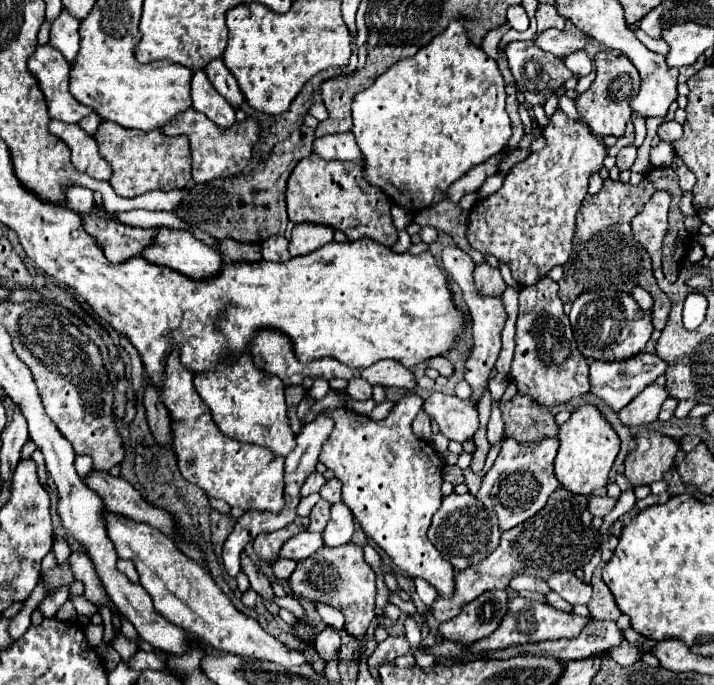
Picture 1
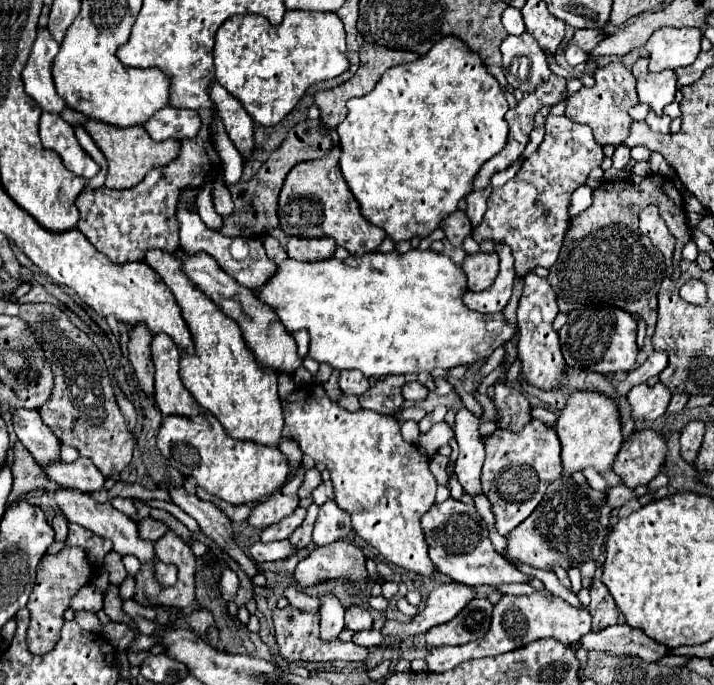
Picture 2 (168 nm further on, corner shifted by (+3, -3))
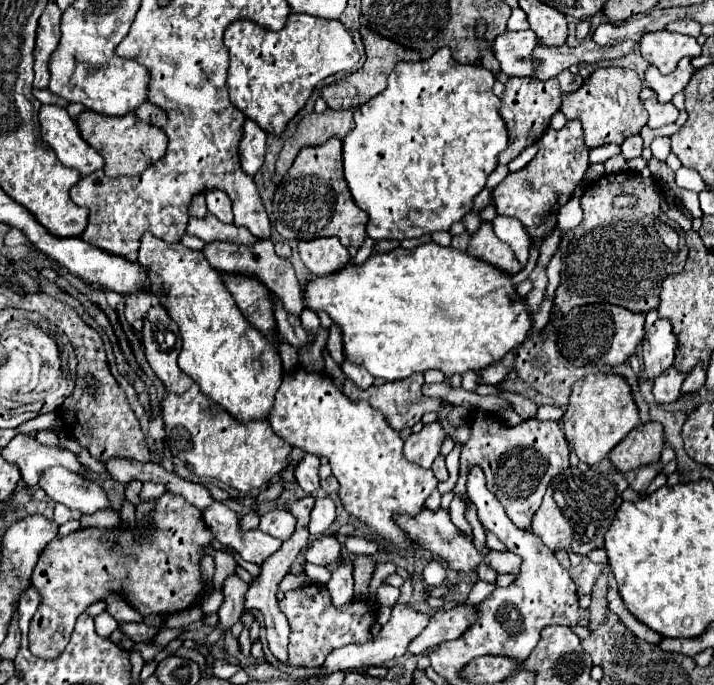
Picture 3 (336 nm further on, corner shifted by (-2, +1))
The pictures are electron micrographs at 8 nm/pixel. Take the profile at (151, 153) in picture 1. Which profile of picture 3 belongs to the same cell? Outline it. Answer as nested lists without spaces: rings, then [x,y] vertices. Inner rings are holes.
[[[85,110],[77,118],[77,126],[81,130],[81,136],[91,144],[103,158],[105,158],[105,174],[109,178],[119,178],[119,176],[137,176],[141,174],[149,164],[161,160],[167,150],[167,136],[161,128],[147,126],[145,122],[139,122],[135,114],[127,116],[101,116],[97,112]]]

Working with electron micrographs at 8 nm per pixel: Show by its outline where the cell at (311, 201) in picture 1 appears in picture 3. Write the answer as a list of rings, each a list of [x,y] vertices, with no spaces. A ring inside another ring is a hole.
[[[329,138],[323,146],[303,148],[291,170],[275,190],[273,198],[275,230],[287,240],[313,240],[319,236],[337,236],[343,246],[361,248],[367,238],[367,214],[353,202],[343,178],[341,140]]]

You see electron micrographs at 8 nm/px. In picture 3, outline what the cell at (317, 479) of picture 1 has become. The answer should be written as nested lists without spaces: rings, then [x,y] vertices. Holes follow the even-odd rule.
[[[305,454],[305,458],[299,462],[297,470],[295,470],[295,478],[297,484],[303,488],[305,494],[315,494],[319,492],[319,458],[315,454]]]

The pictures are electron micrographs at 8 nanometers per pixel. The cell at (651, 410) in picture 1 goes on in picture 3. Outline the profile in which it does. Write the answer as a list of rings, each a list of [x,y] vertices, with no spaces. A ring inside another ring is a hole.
[[[671,366],[671,370],[665,370],[659,378],[655,378],[655,386],[653,386],[655,402],[659,402],[659,404],[675,402],[679,398],[683,380],[685,380],[685,374],[679,374],[673,366]]]

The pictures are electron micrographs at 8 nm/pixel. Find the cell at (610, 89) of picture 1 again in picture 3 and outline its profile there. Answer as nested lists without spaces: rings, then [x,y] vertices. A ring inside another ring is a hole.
[[[595,68],[593,74],[583,82],[583,86],[563,96],[561,112],[569,120],[581,120],[585,132],[585,144],[589,148],[597,148],[603,144],[621,144],[629,136],[639,134],[639,130],[647,124],[647,110],[639,100],[639,92],[643,88],[637,72],[629,68]]]

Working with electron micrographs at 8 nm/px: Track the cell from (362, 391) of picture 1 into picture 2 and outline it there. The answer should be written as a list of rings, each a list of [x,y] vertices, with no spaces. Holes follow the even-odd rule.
[[[342,370],[338,384],[344,394],[354,394],[354,396],[360,396],[370,388],[368,378],[362,376],[358,370]]]

